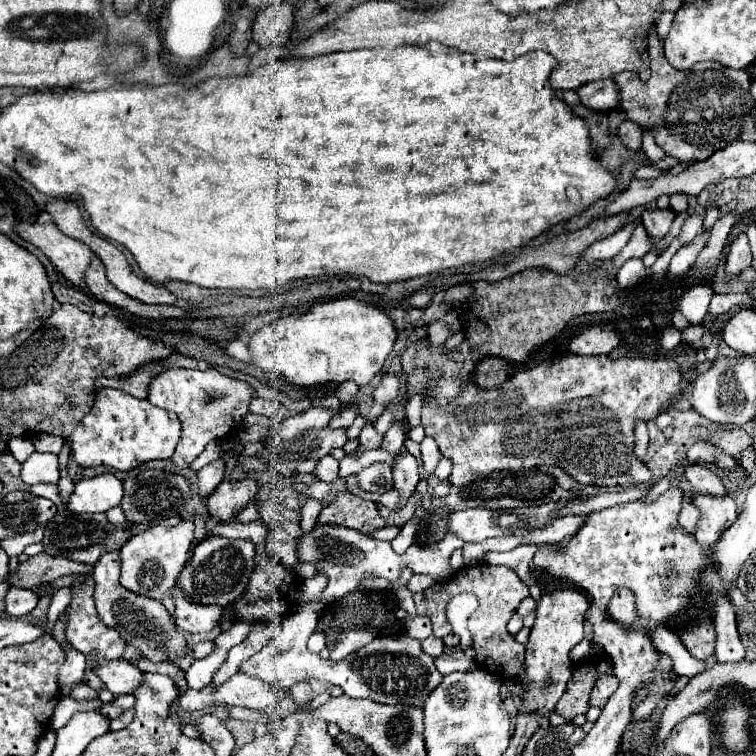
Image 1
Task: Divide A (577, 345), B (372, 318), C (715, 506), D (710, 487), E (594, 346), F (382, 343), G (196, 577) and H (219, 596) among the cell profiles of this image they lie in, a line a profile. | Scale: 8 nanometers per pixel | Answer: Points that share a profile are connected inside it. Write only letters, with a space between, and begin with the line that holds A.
A E
B F
C
D
G H

